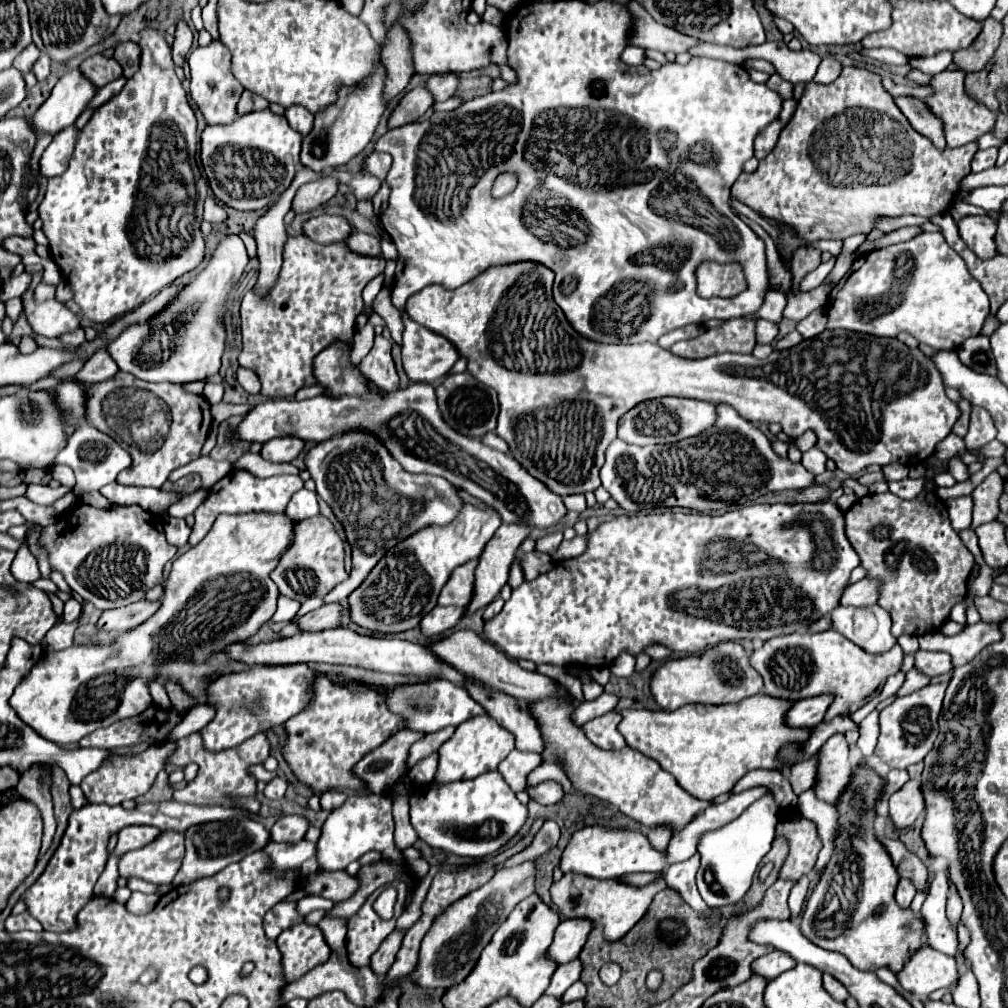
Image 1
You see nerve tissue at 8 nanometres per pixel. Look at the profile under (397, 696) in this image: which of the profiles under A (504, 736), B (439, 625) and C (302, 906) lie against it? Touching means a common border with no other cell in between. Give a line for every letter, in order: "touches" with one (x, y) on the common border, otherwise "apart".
A: touches (470, 719)
B: apart
C: apart

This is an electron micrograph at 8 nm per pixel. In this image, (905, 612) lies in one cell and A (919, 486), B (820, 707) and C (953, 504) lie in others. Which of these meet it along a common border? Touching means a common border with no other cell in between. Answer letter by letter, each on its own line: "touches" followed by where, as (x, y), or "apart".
A: touches (914, 497)
B: apart
C: touches (949, 518)

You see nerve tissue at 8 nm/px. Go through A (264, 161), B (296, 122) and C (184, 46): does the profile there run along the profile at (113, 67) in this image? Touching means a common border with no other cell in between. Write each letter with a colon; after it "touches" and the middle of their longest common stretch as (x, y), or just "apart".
A: apart
B: apart
C: apart

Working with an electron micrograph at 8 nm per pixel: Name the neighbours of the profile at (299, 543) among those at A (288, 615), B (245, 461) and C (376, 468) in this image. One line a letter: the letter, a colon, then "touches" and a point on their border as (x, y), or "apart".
A: touches (290, 598)
B: apart
C: touches (334, 587)

